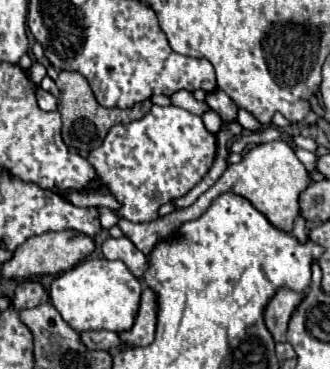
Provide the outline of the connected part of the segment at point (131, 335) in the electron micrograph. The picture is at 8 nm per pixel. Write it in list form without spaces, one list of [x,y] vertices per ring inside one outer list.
[[[144,288],[134,326],[126,332],[118,332],[118,338],[126,346],[146,346],[150,344],[150,340],[154,340],[154,324],[156,324],[154,292],[150,292],[150,288]]]

